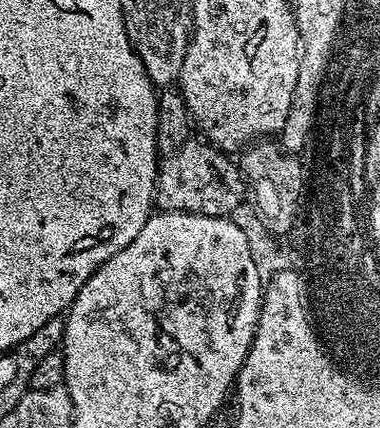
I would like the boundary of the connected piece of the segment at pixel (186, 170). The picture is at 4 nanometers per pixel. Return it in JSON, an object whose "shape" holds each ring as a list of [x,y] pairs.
{"shape":[[[202,138],[188,139],[185,145],[181,145],[181,149],[177,149],[171,156],[161,159],[159,172],[155,178],[154,202],[154,206],[159,211],[180,211],[205,217],[231,217],[236,214],[234,211],[242,205],[243,197],[245,201],[245,180],[236,160]]]}

